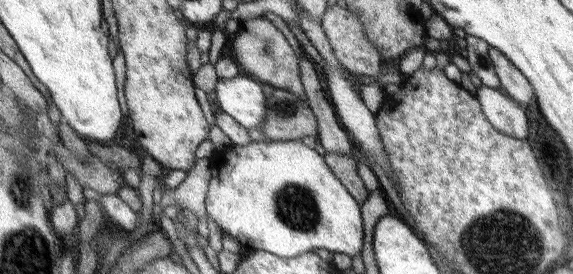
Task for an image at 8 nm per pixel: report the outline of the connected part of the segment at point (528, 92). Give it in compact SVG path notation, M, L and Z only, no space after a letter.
M489 47L489 58L493 63L493 68L496 69L497 78L500 80L500 85L506 95L512 98L516 103L528 105L532 99L532 89L526 83L526 78L510 64L509 59L502 55L501 51Z

